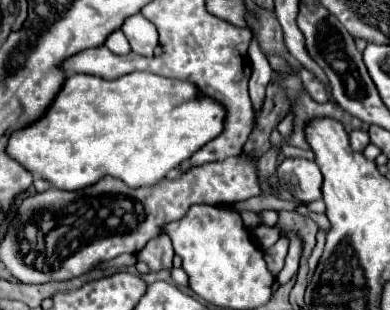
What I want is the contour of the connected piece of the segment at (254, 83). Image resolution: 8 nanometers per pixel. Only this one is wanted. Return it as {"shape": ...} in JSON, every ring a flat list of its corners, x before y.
{"shape":[[253,32,251,44,249,44,249,60,251,60,251,66,253,66,253,74,251,74,251,80,249,80,249,94,251,94,251,100,253,100,253,108,261,108,263,98,265,98,265,86,269,84,273,72,271,72,271,66,267,64,267,58,263,56,263,52,259,48,255,32]]}

